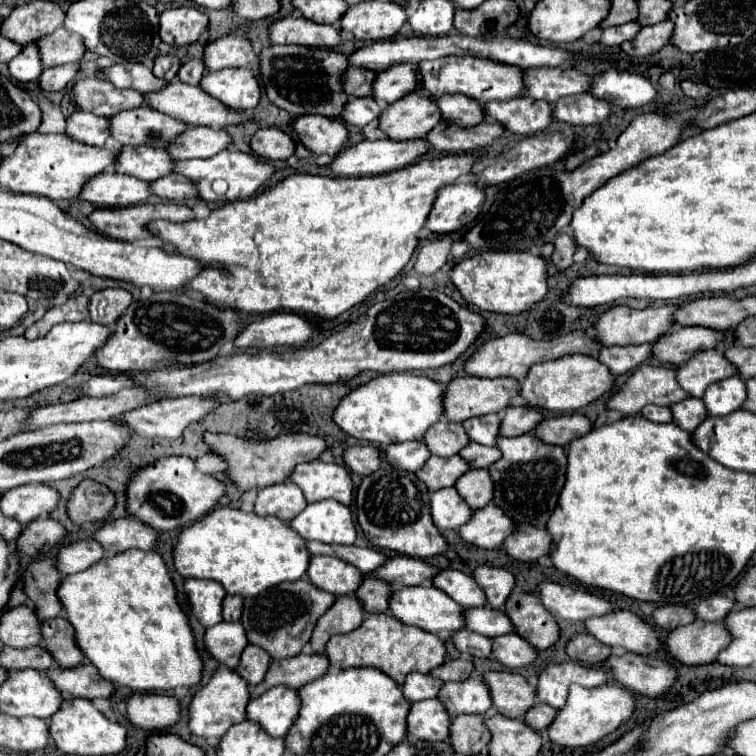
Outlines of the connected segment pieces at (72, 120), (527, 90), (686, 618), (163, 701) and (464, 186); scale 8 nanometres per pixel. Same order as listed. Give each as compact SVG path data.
M76 109L66 119L66 135L74 137L74 141L78 141L78 143L102 147L106 143L106 139L110 137L108 135L108 119Z
M536 67L524 69L524 97L556 101L566 95L584 93L588 89L590 77L582 75L576 69L558 69L558 67Z
M664 605L652 613L652 623L660 629L676 629L680 625L688 625L694 621L694 613L680 605Z
M134 693L124 703L126 719L140 729L168 729L180 715L178 701L166 695Z
M463 175L454 185L446 185L438 191L432 213L428 215L426 227L432 233L452 233L474 221L486 199L484 191L476 185L473 176Z

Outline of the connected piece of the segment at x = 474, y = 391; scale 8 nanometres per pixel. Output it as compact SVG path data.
M456 377L444 389L444 419L462 423L472 417L500 413L518 391L518 381L508 377Z

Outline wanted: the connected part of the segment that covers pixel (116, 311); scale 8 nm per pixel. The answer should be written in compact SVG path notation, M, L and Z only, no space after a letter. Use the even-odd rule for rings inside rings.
M100 289L90 297L90 319L94 323L114 327L130 303L132 295L126 289Z

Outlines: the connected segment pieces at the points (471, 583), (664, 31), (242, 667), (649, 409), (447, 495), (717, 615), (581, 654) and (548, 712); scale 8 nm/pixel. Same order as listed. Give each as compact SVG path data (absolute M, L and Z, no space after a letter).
M442 569L442 571L438 571L438 577L434 577L430 583L436 589L444 591L446 595L450 595L462 607L486 605L484 591L476 585L476 581L470 575L466 575L462 571Z
M662 21L656 25L642 27L638 31L638 35L630 41L624 41L620 45L620 49L630 57L644 57L644 55L652 55L652 53L660 51L660 47L664 43L668 43L670 37L672 37L672 23Z
M248 645L240 657L238 667L234 669L250 687L258 685L264 679L264 673L270 665L270 657L258 645Z
M646 405L642 409L642 417L646 417L648 421L654 423L670 423L672 421L672 413L668 407L658 407L658 405Z
M454 487L434 491L430 495L430 509L432 521L438 529L458 529L472 515L472 509L464 503Z
M712 595L704 601L700 601L694 607L694 613L696 613L696 619L700 619L700 621L722 621L732 607L734 607L732 599L722 597L722 595Z
M580 633L568 641L566 655L570 659L578 659L584 665L596 665L596 663L602 663L610 655L610 647L596 641L594 637L586 633Z
M536 703L526 715L524 715L524 723L530 725L532 729L536 729L540 735L546 733L548 725L552 723L556 715L556 709L552 709L550 705L544 705L544 703Z

